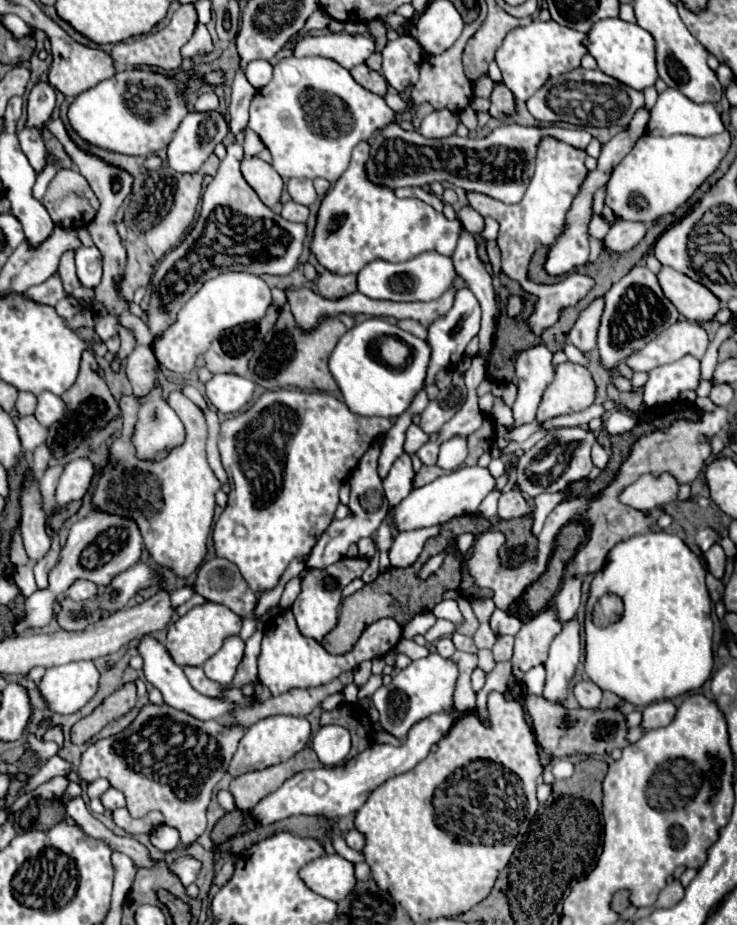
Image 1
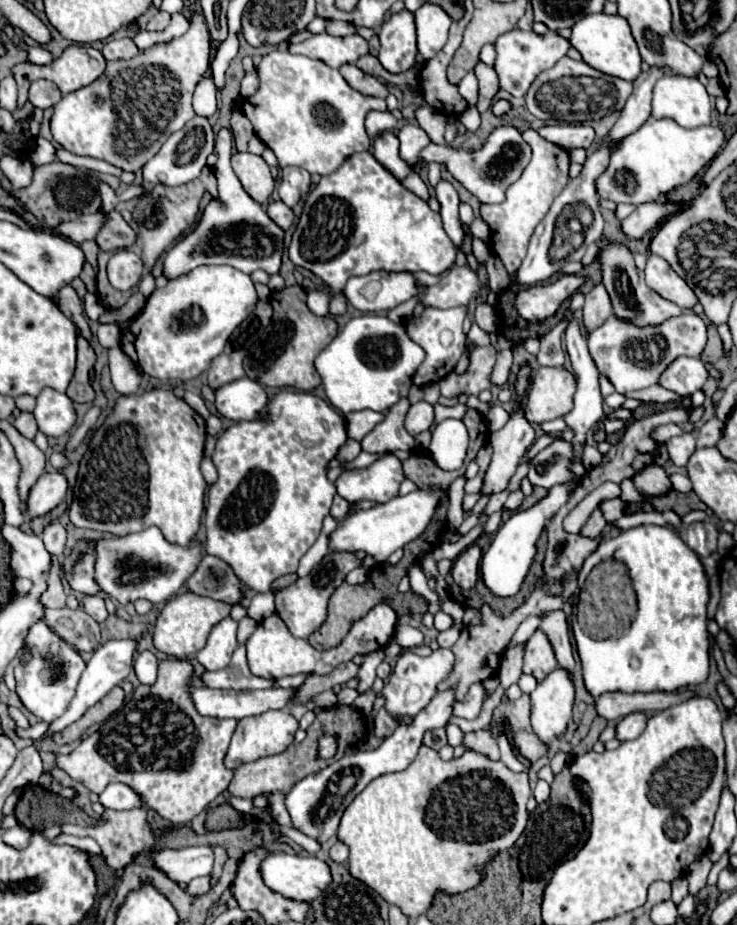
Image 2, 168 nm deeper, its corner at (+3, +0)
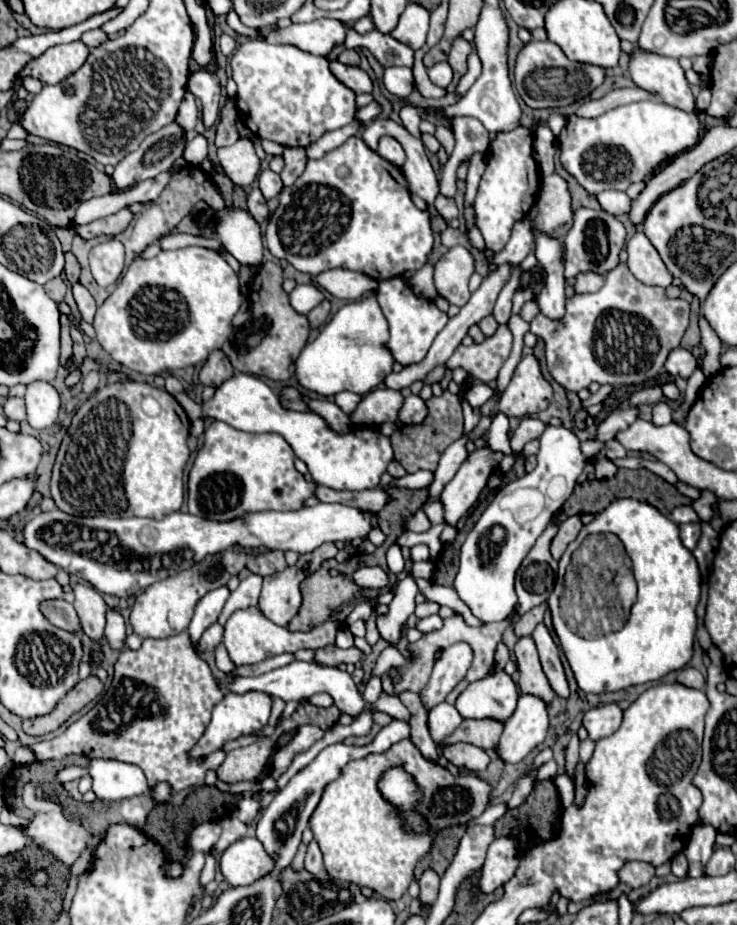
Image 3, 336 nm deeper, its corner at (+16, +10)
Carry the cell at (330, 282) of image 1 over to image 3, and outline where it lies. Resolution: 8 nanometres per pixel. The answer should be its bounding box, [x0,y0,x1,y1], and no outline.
[308,300,330,328]

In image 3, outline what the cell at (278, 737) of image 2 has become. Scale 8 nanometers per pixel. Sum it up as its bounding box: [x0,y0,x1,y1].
[188,690,272,758]

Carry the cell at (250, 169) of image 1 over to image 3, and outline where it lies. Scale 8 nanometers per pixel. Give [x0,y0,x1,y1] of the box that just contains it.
[218,140,260,186]

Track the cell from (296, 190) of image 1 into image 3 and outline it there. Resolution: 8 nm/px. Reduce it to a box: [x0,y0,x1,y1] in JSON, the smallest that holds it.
[258,168,282,200]

